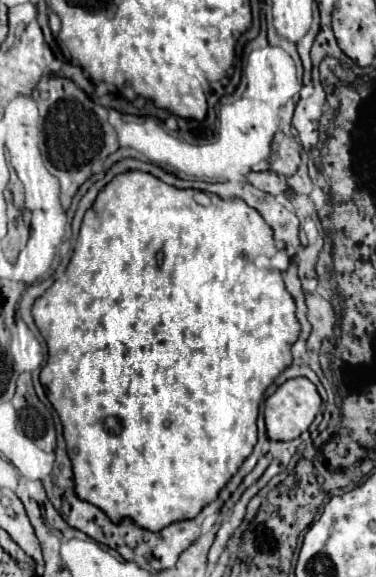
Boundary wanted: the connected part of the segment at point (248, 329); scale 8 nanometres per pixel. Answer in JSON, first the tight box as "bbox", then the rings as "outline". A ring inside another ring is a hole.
{"bbox":[32,170,300,532],"outline":[[[128,170],[114,176],[112,182],[108,182],[100,190],[92,208],[86,212],[78,244],[62,280],[58,278],[44,292],[44,296],[34,302],[32,308],[34,322],[48,344],[48,362],[40,372],[40,382],[64,426],[68,456],[74,468],[76,494],[82,500],[104,510],[112,522],[120,522],[128,516],[134,520],[134,524],[152,532],[158,532],[172,522],[194,518],[208,502],[216,500],[218,492],[236,474],[242,462],[252,454],[252,448],[256,444],[258,406],[264,398],[266,388],[280,376],[284,368],[288,368],[288,364],[292,364],[292,344],[300,334],[300,324],[296,320],[296,304],[290,292],[286,290],[284,272],[256,268],[254,264],[256,256],[270,256],[278,252],[268,222],[260,216],[260,212],[256,212],[256,208],[244,204],[244,200],[240,198],[224,200],[216,194],[206,194],[202,198],[210,198],[210,204],[202,206],[196,200],[200,198],[200,194],[206,192],[194,188],[180,190],[142,170]],[[156,252],[162,254],[162,264],[156,264]],[[108,416],[118,418],[120,430],[114,432],[104,426],[104,420]]]}

